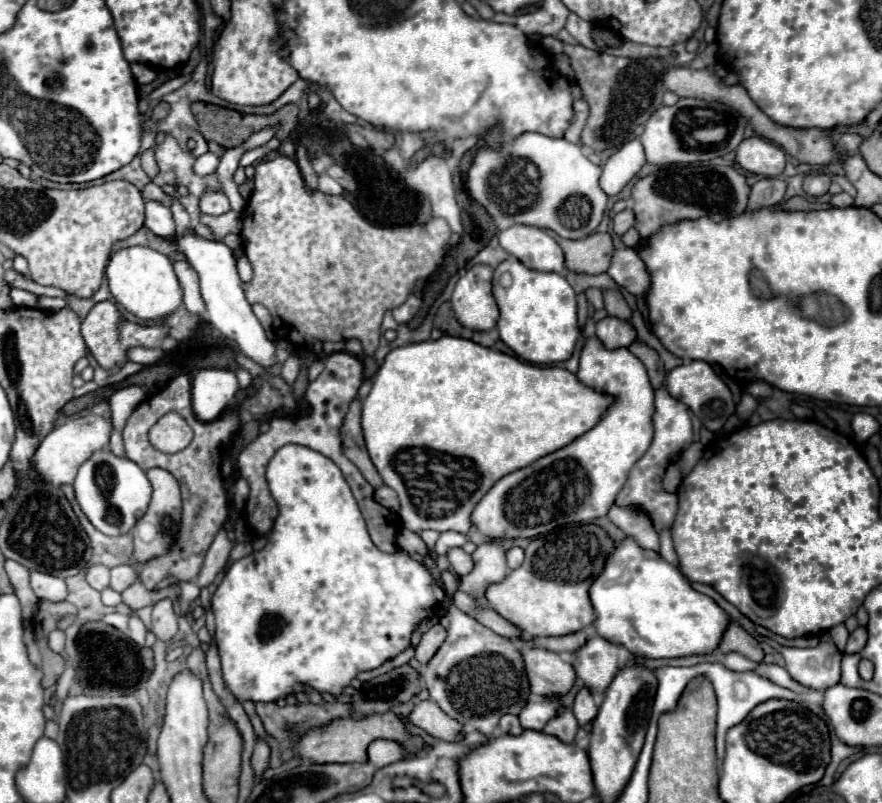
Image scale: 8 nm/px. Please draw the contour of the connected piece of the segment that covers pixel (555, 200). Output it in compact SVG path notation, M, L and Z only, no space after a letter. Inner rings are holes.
M526 132L526 134L518 136L516 140L512 140L512 144L502 152L492 152L492 150L480 148L472 162L472 168L468 172L466 184L468 184L470 194L488 210L488 214L492 218L508 216L516 224L550 228L556 234L560 234L562 238L578 240L578 238L590 236L604 218L608 196L602 192L602 188L598 184L600 174L602 174L602 168L592 164L584 156L580 146L576 146L564 138L556 140L550 136L536 134L536 132Z

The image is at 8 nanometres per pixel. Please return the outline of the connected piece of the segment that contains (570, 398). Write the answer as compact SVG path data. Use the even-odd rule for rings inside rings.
M442 336L438 340L430 340L430 342L418 342L418 344L406 344L406 346L400 346L400 348L394 348L384 364L380 366L380 370L376 372L374 380L372 380L372 390L370 394L364 398L362 402L362 430L364 430L364 440L366 440L366 448L368 448L368 454L376 466L376 470L380 472L382 480L386 486L390 486L392 490L398 492L398 498L400 498L400 520L402 520L402 526L412 530L412 532L422 532L422 530L438 530L438 532L446 532L446 530L454 530L454 532L462 532L466 534L470 530L470 512L474 510L474 504L478 504L478 500L494 486L494 482L498 482L502 476L518 470L518 468L524 468L526 464L532 464L534 460L550 454L550 452L556 452L558 448L564 448L566 444L570 444L572 440L576 440L578 436L582 436L584 432L588 432L590 428L594 428L598 424L598 420L606 414L606 410L614 404L614 398L610 394L600 394L596 392L594 388L582 384L576 374L568 372L566 368L558 368L558 366L536 366L536 364L528 364L528 362L522 362L514 356L508 356L504 352L498 352L498 350L492 350L492 348L484 348L472 340L464 340L464 338L454 338L454 336ZM406 448L430 448L430 450L436 450L436 452L442 452L442 454L450 454L452 458L456 458L456 462L462 460L464 466L446 466L446 474L436 478L436 480L428 480L428 478L434 478L434 476L426 476L424 472L426 470L412 470L410 466L410 458L404 458L402 454L398 454L400 450L406 450Z

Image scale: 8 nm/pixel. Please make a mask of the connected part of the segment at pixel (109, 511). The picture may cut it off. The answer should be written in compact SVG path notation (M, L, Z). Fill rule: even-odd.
M108 450L94 452L94 456L82 464L74 480L74 490L82 512L100 532L108 536L128 534L136 520L144 516L152 496L152 486L146 472L130 458L118 458Z

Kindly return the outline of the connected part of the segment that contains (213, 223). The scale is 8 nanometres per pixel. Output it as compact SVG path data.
M234 210L226 212L222 216L202 216L202 222L206 226L210 226L210 230L214 232L214 236L218 240L222 240L230 232L240 234L240 230L242 230L242 214L234 212Z

